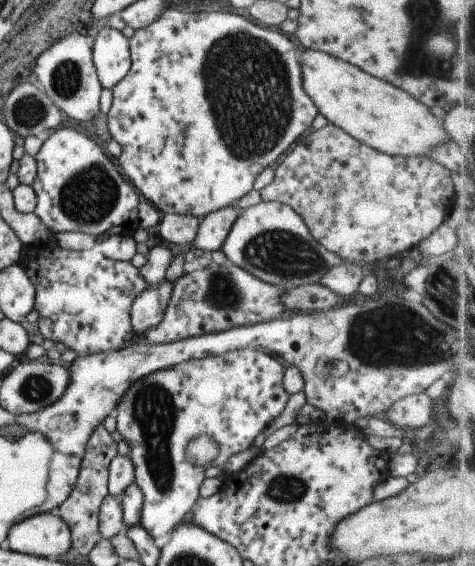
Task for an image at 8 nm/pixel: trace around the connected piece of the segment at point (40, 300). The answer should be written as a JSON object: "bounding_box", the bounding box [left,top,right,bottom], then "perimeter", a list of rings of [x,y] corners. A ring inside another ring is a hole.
{"bounding_box":[19,240,148,357],"perimeter":[[[55,240],[35,248],[22,250],[19,263],[25,269],[36,290],[34,309],[39,314],[37,326],[43,338],[54,344],[61,342],[79,357],[106,353],[125,348],[134,336],[130,310],[135,297],[148,289],[142,272],[131,261],[120,261],[113,256],[104,256],[100,249],[70,251],[61,249]]]}

